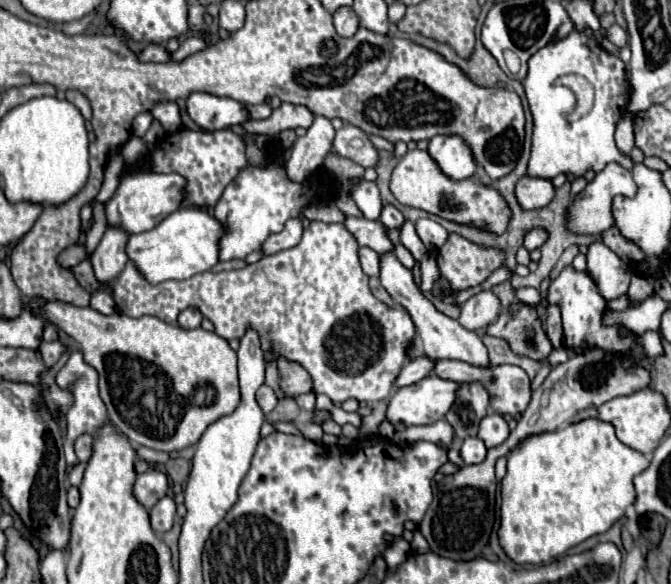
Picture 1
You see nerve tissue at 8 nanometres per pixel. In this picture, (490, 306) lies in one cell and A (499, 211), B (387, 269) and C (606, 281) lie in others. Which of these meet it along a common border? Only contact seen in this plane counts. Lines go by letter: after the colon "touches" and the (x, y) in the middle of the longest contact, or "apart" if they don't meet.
A: apart
B: touches (467, 328)
C: apart

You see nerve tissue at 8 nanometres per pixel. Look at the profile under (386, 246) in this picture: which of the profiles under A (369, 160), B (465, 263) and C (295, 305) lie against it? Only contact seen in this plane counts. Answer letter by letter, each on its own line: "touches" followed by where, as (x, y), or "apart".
A: apart
B: apart
C: touches (351, 234)

